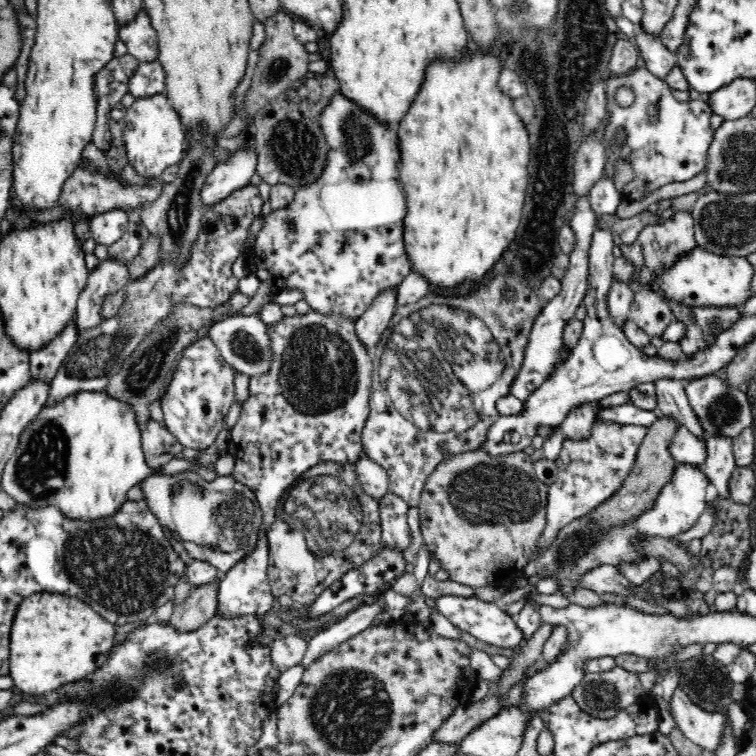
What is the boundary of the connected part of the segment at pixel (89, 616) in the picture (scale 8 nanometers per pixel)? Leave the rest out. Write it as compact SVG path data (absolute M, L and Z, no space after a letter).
M37 592L32 596L26 597L20 603L14 622L11 628L10 634L10 646L9 646L9 675L14 679L15 685L23 693L32 695L46 695L47 693L54 692L56 688L60 688L62 684L70 684L76 682L76 680L82 680L82 677L90 674L96 667L101 667L101 664L108 658L110 649L115 643L115 634L110 624L105 618L102 618L100 614L94 612L88 604L82 604L78 602L76 598L66 596L60 593L49 593L49 592Z

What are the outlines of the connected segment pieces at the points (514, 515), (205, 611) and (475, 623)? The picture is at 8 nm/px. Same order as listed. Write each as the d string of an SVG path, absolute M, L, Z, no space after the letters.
M482 448L475 451L445 455L443 461L438 463L432 474L428 476L426 484L422 487L420 500L417 504L422 536L427 542L431 556L435 556L442 563L443 568L449 572L449 579L454 580L454 582L460 582L460 584L466 584L472 588L493 585L494 588L503 589L504 586L510 586L513 581L524 576L523 568L530 562L536 541L545 529L547 523L546 505L548 488L549 486L540 482L536 477L534 473L534 461L524 451L511 452L505 455L490 455L486 454L486 449Z
M216 577L206 584L191 585L188 596L175 604L169 622L178 631L191 631L200 628L214 618L218 611L218 590L221 579Z
M440 596L437 599L437 607L448 620L455 626L463 628L470 632L472 636L495 646L496 648L507 648L514 650L521 646L524 641L524 631L520 629L520 625L516 624L513 616L506 612L505 608L497 602L486 602L478 597L460 596Z

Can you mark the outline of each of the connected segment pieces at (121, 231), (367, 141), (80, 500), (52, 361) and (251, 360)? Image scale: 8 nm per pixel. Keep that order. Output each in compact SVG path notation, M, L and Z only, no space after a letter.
M112 208L108 212L90 218L93 238L96 243L112 247L126 232L129 224L128 214L122 209Z
M340 89L334 91L329 103L320 111L317 123L326 144L330 147L330 152L332 150L338 152L338 154L334 154L334 164L326 164L316 180L302 186L297 186L292 201L288 206L271 212L266 225L258 234L255 248L245 255L245 260L247 261L246 271L256 274L260 281L267 282L274 291L284 288L302 289L302 293L306 293L306 301L312 310L316 310L322 314L334 313L334 315L346 315L346 317L356 320L357 316L360 316L366 310L366 307L380 290L387 289L392 285L397 286L404 280L404 276L408 276L413 270L410 255L406 251L404 241L404 220L407 212L407 201L406 193L404 192L402 183L399 181L401 156L397 145L398 126L394 126L392 123L387 123L386 121L380 121L376 115L370 113L370 111L366 111L362 105L346 97Z
M105 389L96 392L74 391L62 400L55 400L53 403L44 405L40 409L40 412L25 426L25 429L20 433L14 452L5 464L1 485L18 503L38 507L54 505L60 507L62 514L70 517L70 519L91 521L94 519L104 519L112 513L115 513L117 508L126 501L124 498L126 491L130 487L139 485L146 476L150 476L153 470L154 468L150 468L145 461L140 425L138 425L138 417L134 413L134 407L120 399L116 399L116 397L108 395Z
M76 316L68 320L54 340L44 344L44 348L38 348L36 352L29 352L30 374L32 377L51 382L61 362L69 355L78 343L81 331L76 323Z
M255 314L249 316L231 315L216 319L208 324L205 336L218 348L222 358L235 370L244 374L259 375L269 369L270 341L266 337L265 324Z

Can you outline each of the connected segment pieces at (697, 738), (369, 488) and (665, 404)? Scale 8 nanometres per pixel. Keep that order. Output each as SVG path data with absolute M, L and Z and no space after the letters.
M679 687L670 700L670 713L680 731L702 749L716 751L728 714L708 712L692 703Z
M364 452L355 460L354 466L360 488L379 500L388 491L389 481L386 471Z
M658 380L655 384L657 407L661 417L671 418L686 428L692 436L705 443L706 434L690 401L687 399L684 386L680 380Z

